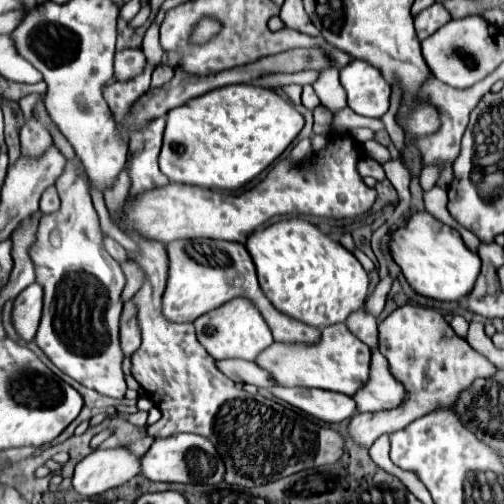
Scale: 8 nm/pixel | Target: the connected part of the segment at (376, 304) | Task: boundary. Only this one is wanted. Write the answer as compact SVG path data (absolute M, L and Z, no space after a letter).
M391 274L379 280L379 284L375 286L375 290L367 296L367 302L365 302L365 308L363 308L367 314L371 314L371 316L377 318L377 316L383 312L387 294L389 294L389 290L391 290L391 284L393 284L393 276L391 276Z

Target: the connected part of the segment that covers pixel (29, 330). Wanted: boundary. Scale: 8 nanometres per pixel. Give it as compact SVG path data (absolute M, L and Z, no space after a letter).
M37 282L25 288L15 298L13 326L25 342L31 342L37 334L39 320L41 320L41 308L43 308L43 288Z

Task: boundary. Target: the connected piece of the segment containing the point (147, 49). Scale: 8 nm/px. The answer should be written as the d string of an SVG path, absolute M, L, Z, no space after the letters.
M153 22L148 28L142 43L142 50L147 62L158 66L164 54L159 41L159 26Z

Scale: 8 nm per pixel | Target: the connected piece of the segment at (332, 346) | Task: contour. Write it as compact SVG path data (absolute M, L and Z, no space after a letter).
M335 324L321 332L321 342L313 346L305 344L279 344L273 342L255 360L261 368L271 372L279 386L303 386L341 392L353 396L357 388L363 388L369 380L371 350L365 346L345 324Z

